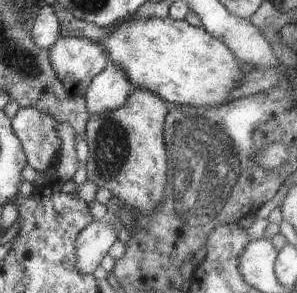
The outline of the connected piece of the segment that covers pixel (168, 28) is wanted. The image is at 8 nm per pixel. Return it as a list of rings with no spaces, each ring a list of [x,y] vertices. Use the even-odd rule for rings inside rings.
[[[170,16],[165,18],[131,17],[125,21],[118,21],[112,33],[106,33],[100,45],[108,51],[108,59],[114,65],[122,67],[128,81],[134,87],[152,90],[159,94],[170,105],[194,106],[196,108],[213,108],[222,105],[228,95],[242,83],[240,60],[235,52],[221,39],[209,34],[203,27],[195,27],[186,20],[175,20]]]

